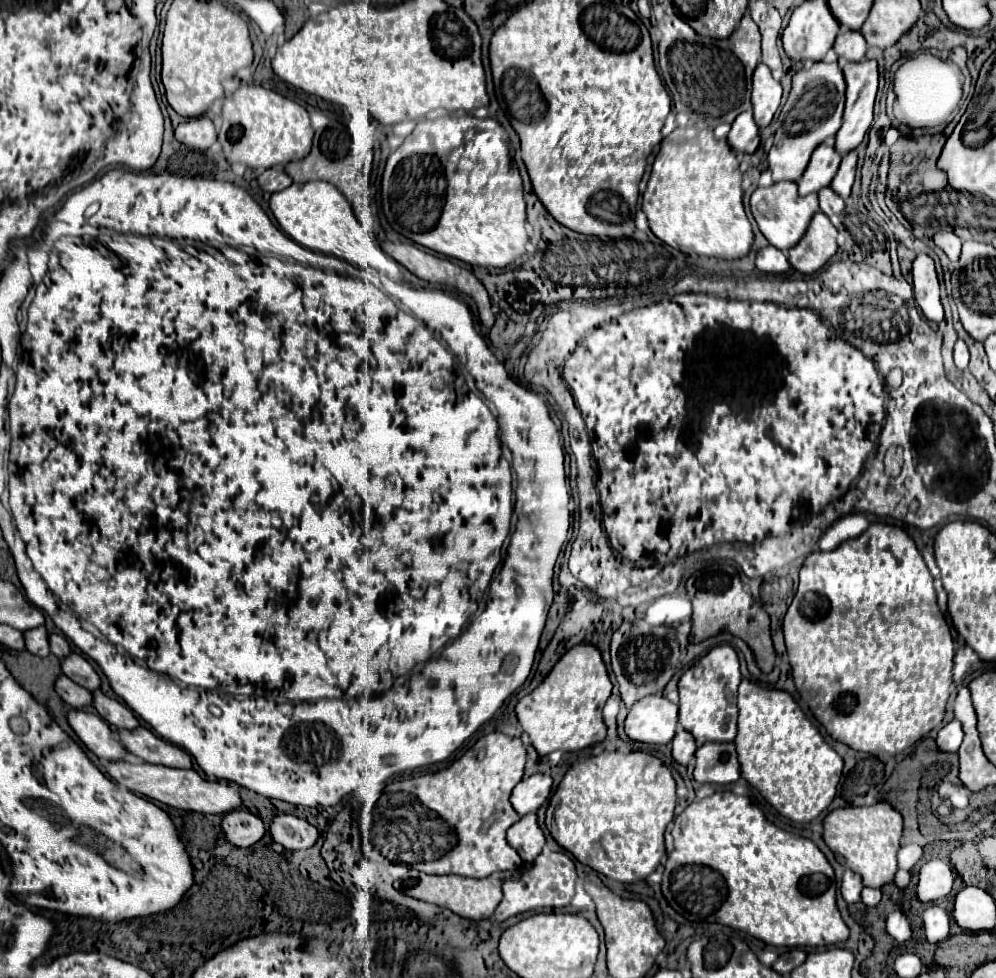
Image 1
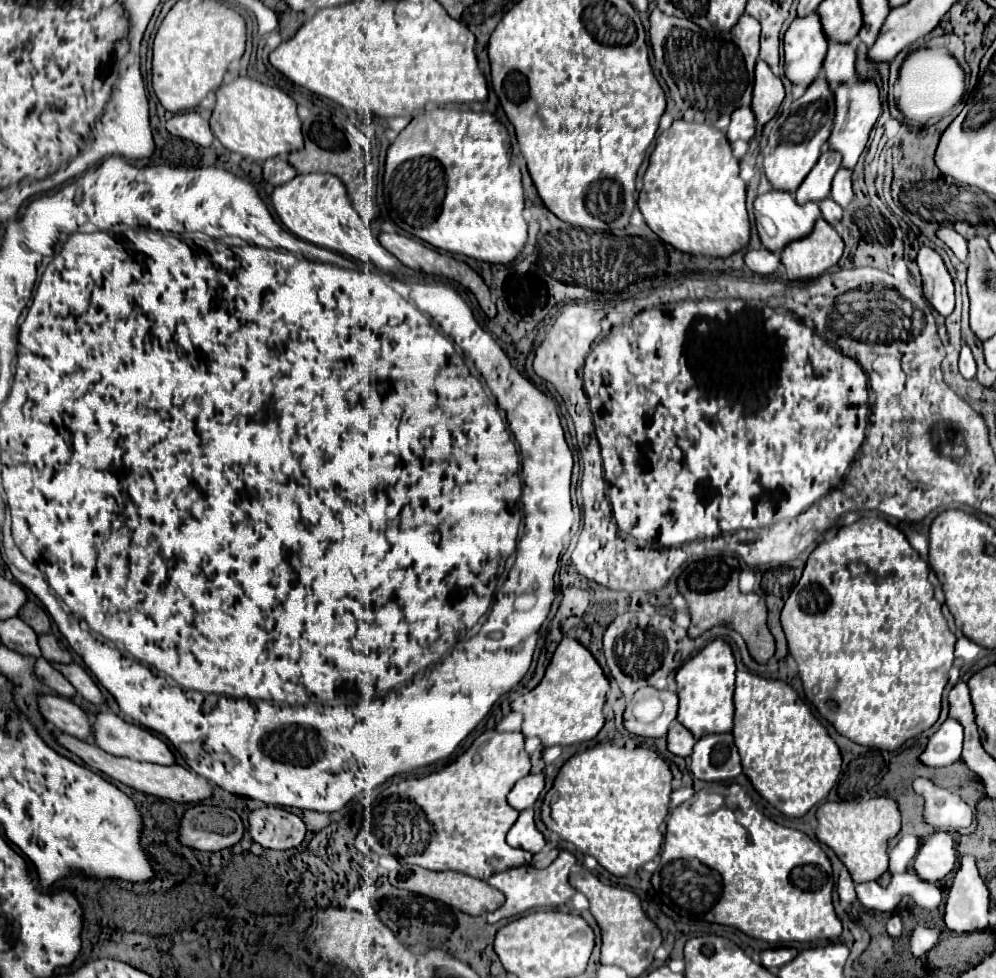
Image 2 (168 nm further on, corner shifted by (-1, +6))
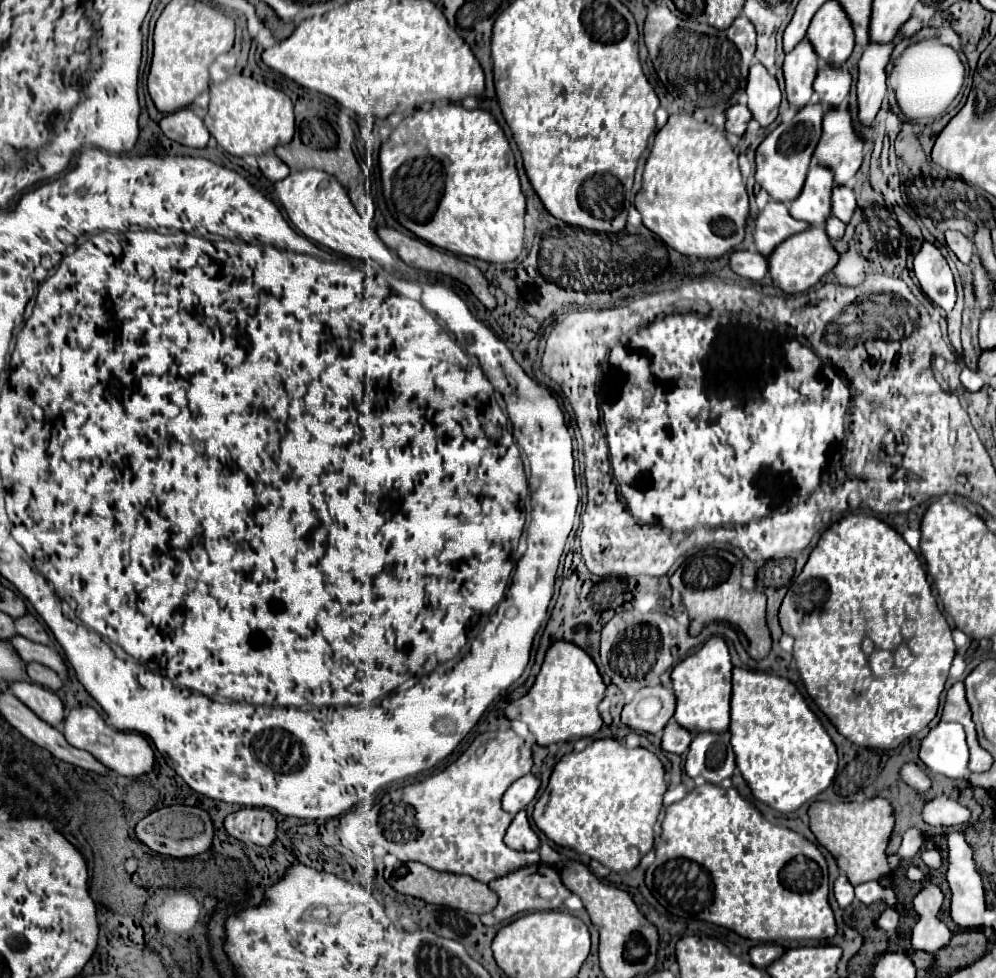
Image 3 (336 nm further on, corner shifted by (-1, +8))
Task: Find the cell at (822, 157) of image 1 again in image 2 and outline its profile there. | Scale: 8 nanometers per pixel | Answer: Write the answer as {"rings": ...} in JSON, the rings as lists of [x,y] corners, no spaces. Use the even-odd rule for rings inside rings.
{"rings":[[[826,148],[820,160],[816,162],[816,168],[812,168],[812,172],[804,178],[804,182],[796,190],[794,200],[798,204],[806,204],[806,202],[818,204],[820,200],[826,200],[830,196],[830,184],[838,168],[840,168],[840,154]]]}

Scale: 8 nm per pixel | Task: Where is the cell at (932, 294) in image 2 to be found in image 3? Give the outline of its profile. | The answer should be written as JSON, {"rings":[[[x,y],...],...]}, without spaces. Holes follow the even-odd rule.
{"rings":[[[924,242],[920,252],[914,256],[914,274],[920,282],[922,292],[938,304],[942,310],[950,312],[956,304],[956,286],[952,270],[940,250]]]}

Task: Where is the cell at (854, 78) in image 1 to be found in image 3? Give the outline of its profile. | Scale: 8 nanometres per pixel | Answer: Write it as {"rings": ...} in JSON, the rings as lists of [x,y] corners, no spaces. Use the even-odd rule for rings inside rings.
{"rings":[[[828,106],[822,124],[822,138],[814,158],[832,168],[836,184],[846,184],[862,164],[862,140],[854,130],[848,106]]]}

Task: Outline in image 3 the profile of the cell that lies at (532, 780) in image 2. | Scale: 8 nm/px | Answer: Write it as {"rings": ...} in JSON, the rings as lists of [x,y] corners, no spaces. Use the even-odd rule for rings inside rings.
{"rings":[[[532,774],[522,776],[516,780],[502,796],[502,808],[510,814],[518,814],[522,808],[526,808],[534,798],[540,788],[540,780]]]}

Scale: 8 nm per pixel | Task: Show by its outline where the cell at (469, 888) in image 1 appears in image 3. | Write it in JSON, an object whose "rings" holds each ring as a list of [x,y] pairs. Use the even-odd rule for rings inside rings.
{"rings":[[[406,862],[394,870],[388,870],[386,882],[400,894],[408,894],[408,896],[420,898],[430,904],[442,904],[442,906],[458,908],[458,910],[472,912],[472,914],[486,914],[498,904],[496,892],[490,890],[486,884],[482,884],[470,876],[458,876],[458,874],[450,874],[450,872],[434,872],[432,868],[418,864],[418,862]]]}

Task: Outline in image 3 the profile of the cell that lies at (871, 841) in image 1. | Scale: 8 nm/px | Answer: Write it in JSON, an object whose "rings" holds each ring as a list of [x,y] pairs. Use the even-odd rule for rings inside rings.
{"rings":[[[872,798],[866,802],[812,802],[810,810],[810,830],[816,840],[836,858],[840,870],[848,876],[852,886],[868,880],[880,880],[890,874],[886,862],[886,846],[894,828],[894,810],[886,798]]]}

